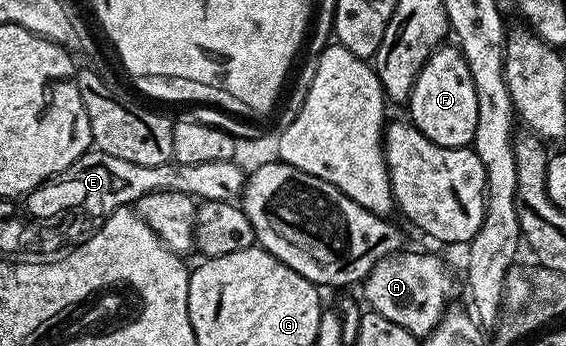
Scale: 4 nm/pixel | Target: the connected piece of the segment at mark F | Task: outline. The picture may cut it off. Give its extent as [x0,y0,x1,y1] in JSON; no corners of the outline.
[408,44,478,149]

